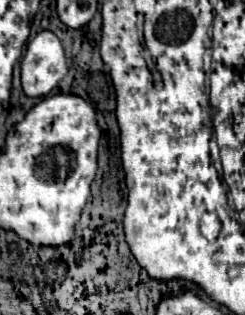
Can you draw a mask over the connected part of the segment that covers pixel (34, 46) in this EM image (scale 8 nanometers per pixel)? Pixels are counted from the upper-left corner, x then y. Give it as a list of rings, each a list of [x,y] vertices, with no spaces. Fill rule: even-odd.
[[[44,30],[28,42],[20,72],[24,94],[30,98],[48,96],[58,86],[68,72],[68,64],[64,46],[54,32]]]

